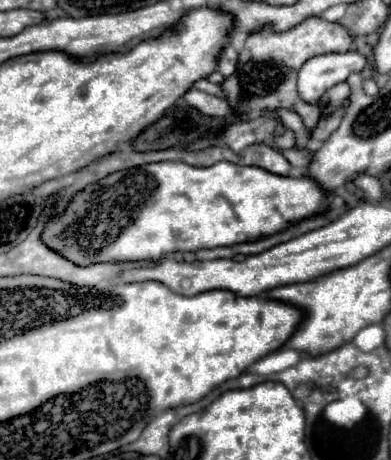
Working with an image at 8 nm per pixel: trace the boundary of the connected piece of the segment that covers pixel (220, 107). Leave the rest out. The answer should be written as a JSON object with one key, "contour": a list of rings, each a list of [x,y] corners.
{"contour":[[[188,89],[188,93],[184,93],[184,99],[196,107],[198,111],[202,111],[204,115],[214,115],[214,117],[226,117],[232,113],[230,105],[222,99],[222,97],[216,97],[216,95],[208,95],[208,93],[202,93],[198,89]]]}

